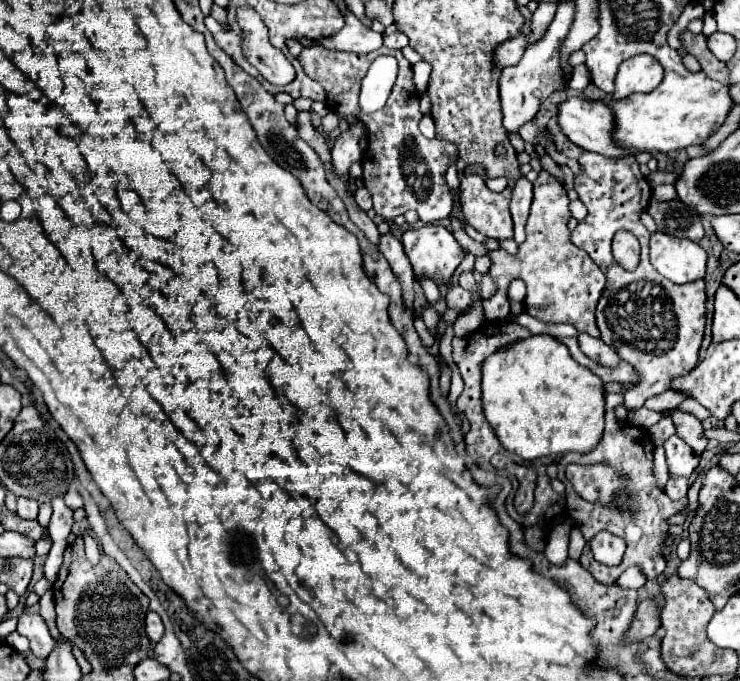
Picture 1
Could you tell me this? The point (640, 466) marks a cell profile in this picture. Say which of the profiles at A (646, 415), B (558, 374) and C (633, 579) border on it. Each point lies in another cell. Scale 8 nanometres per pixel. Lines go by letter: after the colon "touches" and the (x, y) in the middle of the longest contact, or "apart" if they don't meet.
A: touches (635, 426)
B: touches (598, 440)
C: touches (628, 568)

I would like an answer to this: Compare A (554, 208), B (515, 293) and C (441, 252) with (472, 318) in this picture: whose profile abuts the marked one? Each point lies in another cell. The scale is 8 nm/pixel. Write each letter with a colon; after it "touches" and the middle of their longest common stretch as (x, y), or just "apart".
A: touches (483, 310)
B: apart
C: apart

